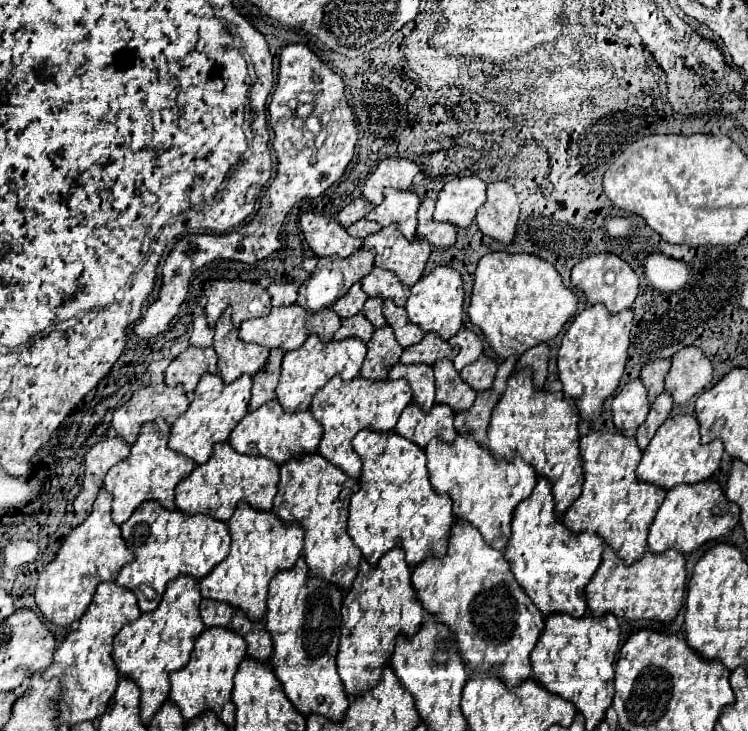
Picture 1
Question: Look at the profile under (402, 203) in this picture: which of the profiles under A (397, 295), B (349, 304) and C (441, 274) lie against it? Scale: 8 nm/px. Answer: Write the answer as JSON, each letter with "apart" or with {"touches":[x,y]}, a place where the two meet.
{"A":"apart","B":"apart","C":"apart"}

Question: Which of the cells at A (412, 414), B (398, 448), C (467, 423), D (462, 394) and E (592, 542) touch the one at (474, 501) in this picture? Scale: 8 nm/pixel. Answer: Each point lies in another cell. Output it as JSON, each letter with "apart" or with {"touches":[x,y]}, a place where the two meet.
{"A":{"touches":[441,441]},"B":{"touches":[433,488]},"C":{"touches":[473,437]},"D":"apart","E":{"touches":[514,509]}}

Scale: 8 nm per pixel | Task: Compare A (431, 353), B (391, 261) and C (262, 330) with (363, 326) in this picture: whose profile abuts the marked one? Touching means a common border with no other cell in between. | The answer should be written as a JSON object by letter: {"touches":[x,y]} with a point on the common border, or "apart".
{"A":"apart","B":"apart","C":{"touches":[337,328]}}

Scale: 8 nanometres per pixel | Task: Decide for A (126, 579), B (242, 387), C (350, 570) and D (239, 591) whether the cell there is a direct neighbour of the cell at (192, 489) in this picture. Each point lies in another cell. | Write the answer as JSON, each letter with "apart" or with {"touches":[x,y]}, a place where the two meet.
{"A":{"touches":[201,513]},"B":{"touches":[211,452]},"C":{"touches":[277,488]},"D":{"touches":[247,505]}}

